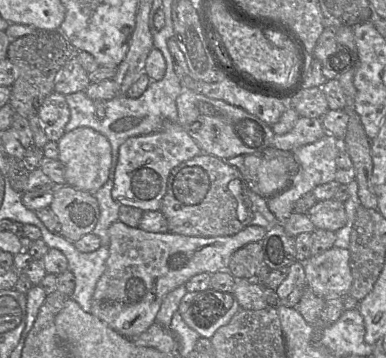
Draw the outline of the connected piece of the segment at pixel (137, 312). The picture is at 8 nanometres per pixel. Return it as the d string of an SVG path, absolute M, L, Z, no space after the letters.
M258 213L258 220L237 234L190 237L172 232L150 233L116 221L109 229L110 254L92 297L91 314L122 336L136 338L156 322L161 304L171 291L197 274L228 270L232 255L249 243L261 243L268 226Z

